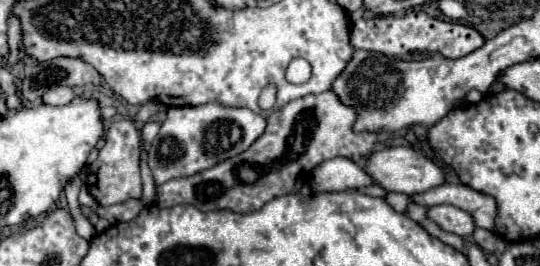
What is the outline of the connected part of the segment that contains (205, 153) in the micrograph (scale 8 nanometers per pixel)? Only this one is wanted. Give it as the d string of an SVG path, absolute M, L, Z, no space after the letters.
M208 102L204 106L168 108L160 134L148 150L148 166L154 174L154 184L160 186L172 178L192 176L248 150L248 146L252 146L252 142L256 142L256 138L264 134L264 126L264 116L254 114L248 108L230 108L220 102Z

